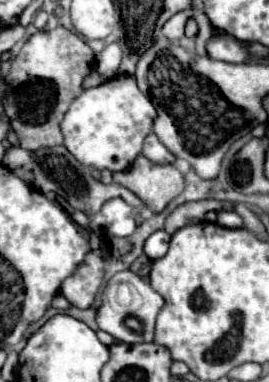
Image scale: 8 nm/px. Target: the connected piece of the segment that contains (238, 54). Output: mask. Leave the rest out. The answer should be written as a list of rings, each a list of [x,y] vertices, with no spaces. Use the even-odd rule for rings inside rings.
[[[222,32],[222,36],[214,36],[208,42],[206,48],[208,48],[208,56],[210,58],[216,58],[216,60],[222,60],[222,62],[240,64],[240,62],[250,60],[248,50],[240,42],[236,42],[232,36],[224,34],[224,32]]]

